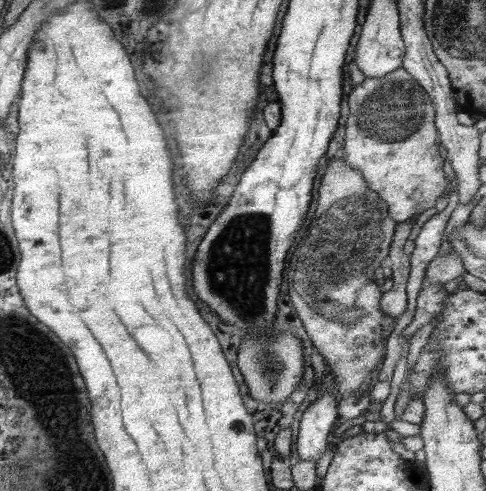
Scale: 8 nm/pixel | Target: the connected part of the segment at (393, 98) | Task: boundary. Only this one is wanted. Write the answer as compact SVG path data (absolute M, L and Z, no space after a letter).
M403 67L395 70L395 72L391 72L391 74L387 74L385 78L366 78L360 84L355 85L349 95L349 116L346 120L346 134L343 146L345 155L343 158L347 159L347 162L350 162L352 167L355 167L364 174L370 190L377 191L383 197L383 200L390 206L390 215L398 222L410 220L414 216L417 216L417 214L423 212L423 210L433 208L435 202L439 200L439 196L447 190L448 181L447 176L445 176L445 170L443 170L444 158L441 156L441 152L439 152L442 144L437 144L437 140L440 139L438 126L436 125L436 118L438 118L437 110L436 102L427 92L427 89L421 86L419 81L415 80Z

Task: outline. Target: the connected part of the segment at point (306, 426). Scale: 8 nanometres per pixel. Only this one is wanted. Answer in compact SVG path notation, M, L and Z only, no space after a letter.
M325 390L323 395L316 399L312 405L308 406L304 411L299 425L299 436L297 437L296 448L300 460L319 460L327 451L329 444L329 436L334 430L335 420L340 418L340 402L335 400L333 394L329 390Z

